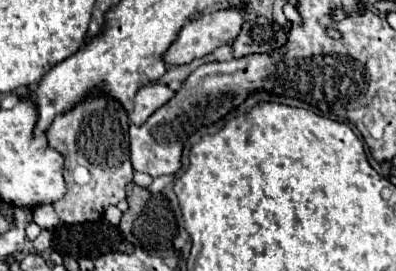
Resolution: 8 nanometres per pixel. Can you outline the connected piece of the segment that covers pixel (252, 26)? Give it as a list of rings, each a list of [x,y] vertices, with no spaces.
[[[255,17],[243,25],[237,41],[233,43],[233,55],[245,57],[251,53],[277,51],[285,43],[287,43],[287,31],[283,27],[265,17]]]

